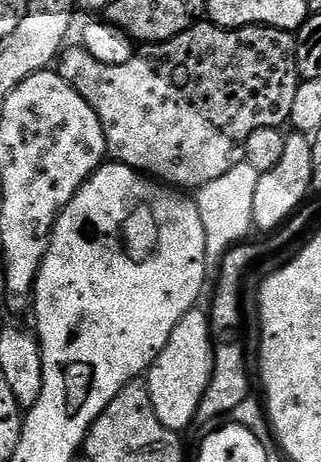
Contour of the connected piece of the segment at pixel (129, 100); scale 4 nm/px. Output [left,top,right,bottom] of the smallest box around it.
[57,22,301,190]

